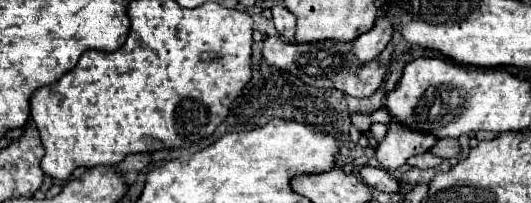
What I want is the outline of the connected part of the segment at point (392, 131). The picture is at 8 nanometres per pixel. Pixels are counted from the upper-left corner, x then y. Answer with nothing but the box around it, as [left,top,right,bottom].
[376,123,438,171]

